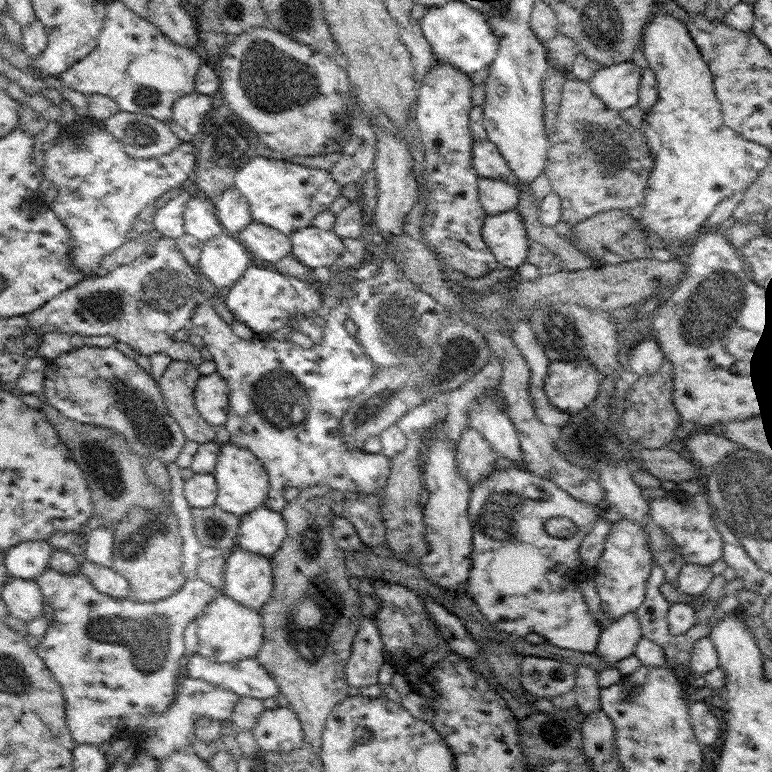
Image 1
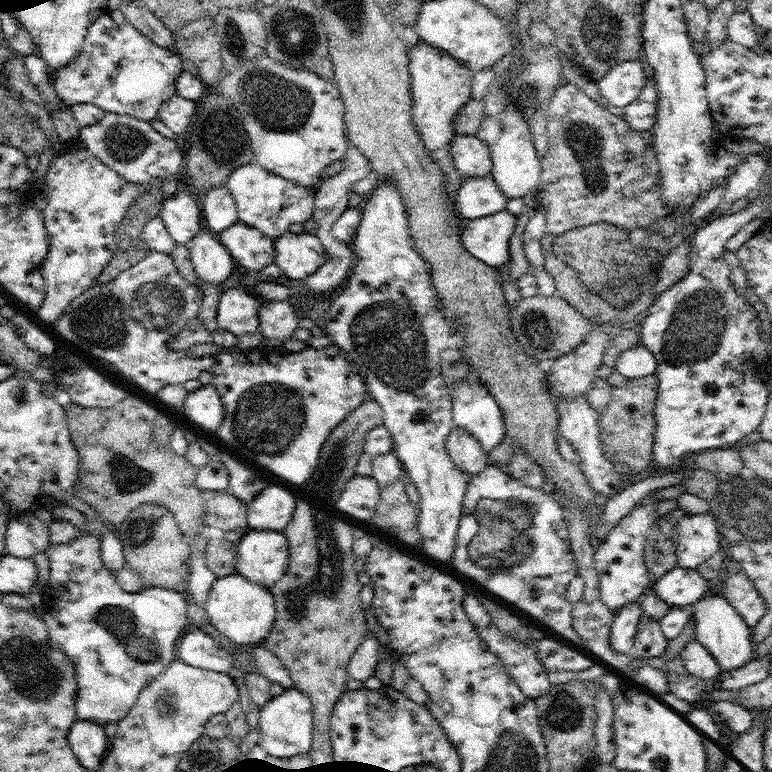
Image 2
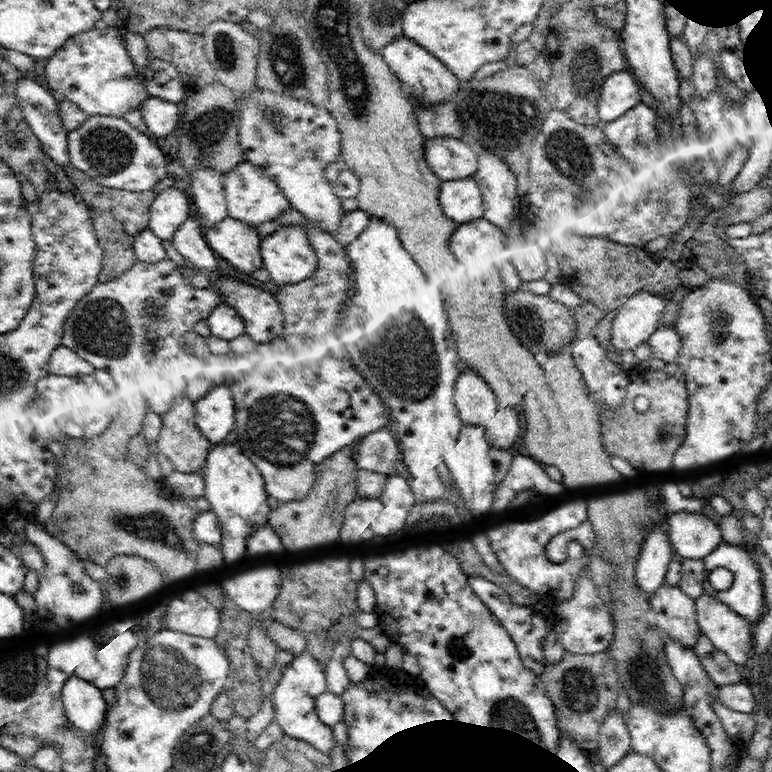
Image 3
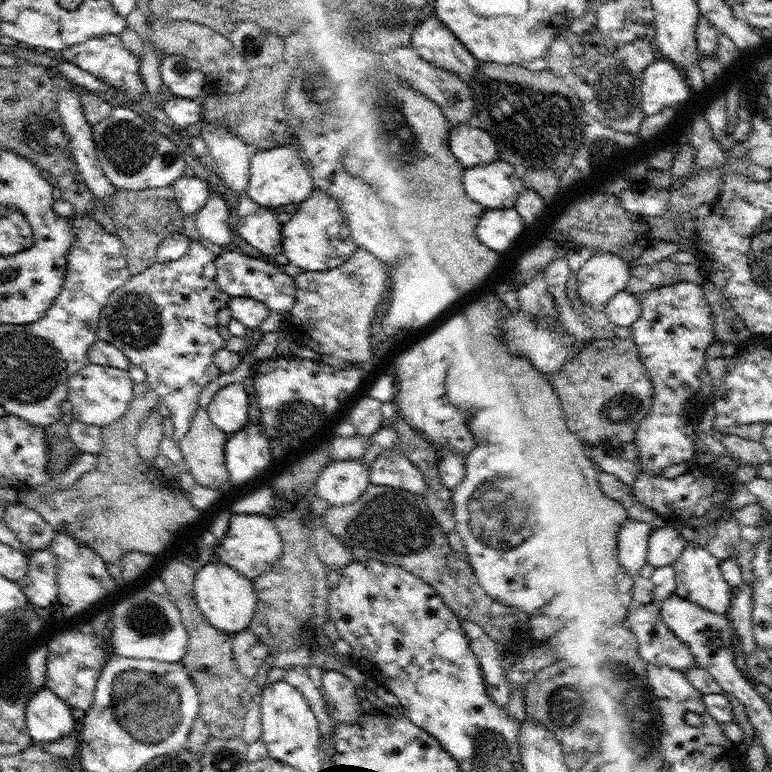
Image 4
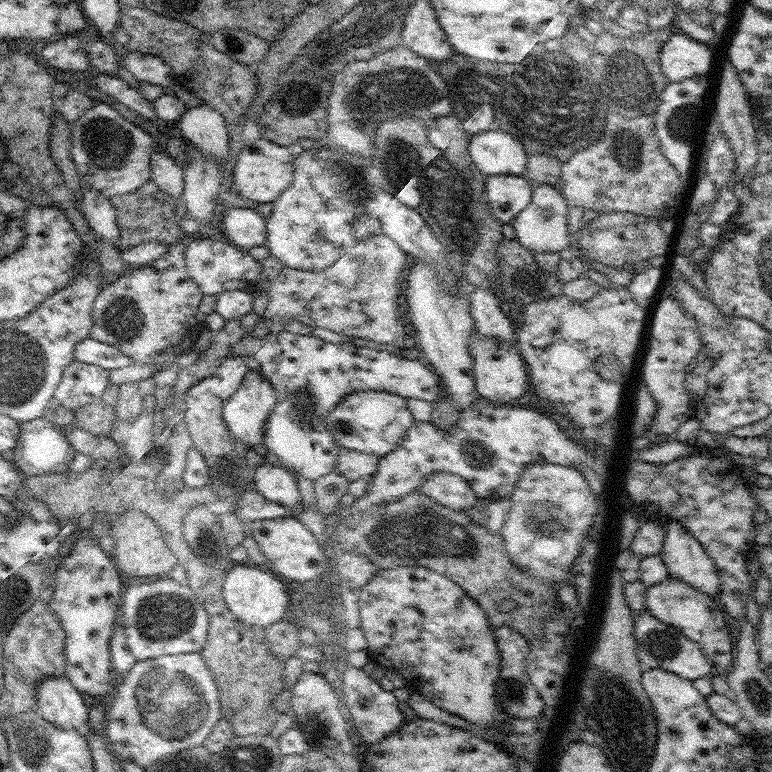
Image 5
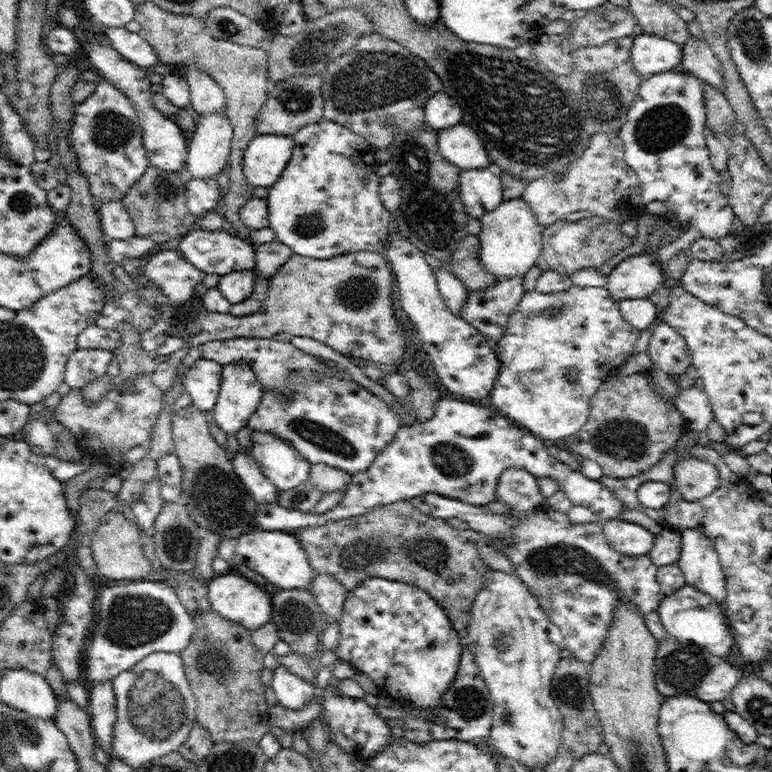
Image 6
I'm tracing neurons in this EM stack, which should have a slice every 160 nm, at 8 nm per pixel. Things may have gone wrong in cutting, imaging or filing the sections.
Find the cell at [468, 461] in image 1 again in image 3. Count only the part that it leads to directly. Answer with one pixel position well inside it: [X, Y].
[501, 424]

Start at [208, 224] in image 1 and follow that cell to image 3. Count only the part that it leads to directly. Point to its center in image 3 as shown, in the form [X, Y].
[170, 209]

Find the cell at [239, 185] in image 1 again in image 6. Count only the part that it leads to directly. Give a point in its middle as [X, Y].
[266, 160]

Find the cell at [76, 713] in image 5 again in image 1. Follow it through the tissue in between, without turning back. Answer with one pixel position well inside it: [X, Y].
[90, 766]

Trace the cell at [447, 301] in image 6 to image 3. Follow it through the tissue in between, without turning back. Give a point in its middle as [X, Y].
[476, 402]

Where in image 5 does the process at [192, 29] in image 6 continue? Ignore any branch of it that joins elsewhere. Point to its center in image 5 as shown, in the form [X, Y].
[215, 77]

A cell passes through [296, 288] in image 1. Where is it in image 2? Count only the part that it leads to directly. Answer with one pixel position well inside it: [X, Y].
[237, 311]

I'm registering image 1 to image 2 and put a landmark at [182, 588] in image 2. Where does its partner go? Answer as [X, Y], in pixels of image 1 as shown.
[173, 601]

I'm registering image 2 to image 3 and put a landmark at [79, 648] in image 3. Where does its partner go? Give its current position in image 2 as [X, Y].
[102, 655]

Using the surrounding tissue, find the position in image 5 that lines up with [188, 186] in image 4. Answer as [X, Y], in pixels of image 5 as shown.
[173, 184]

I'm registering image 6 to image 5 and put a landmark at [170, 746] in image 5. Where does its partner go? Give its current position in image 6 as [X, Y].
[155, 755]

